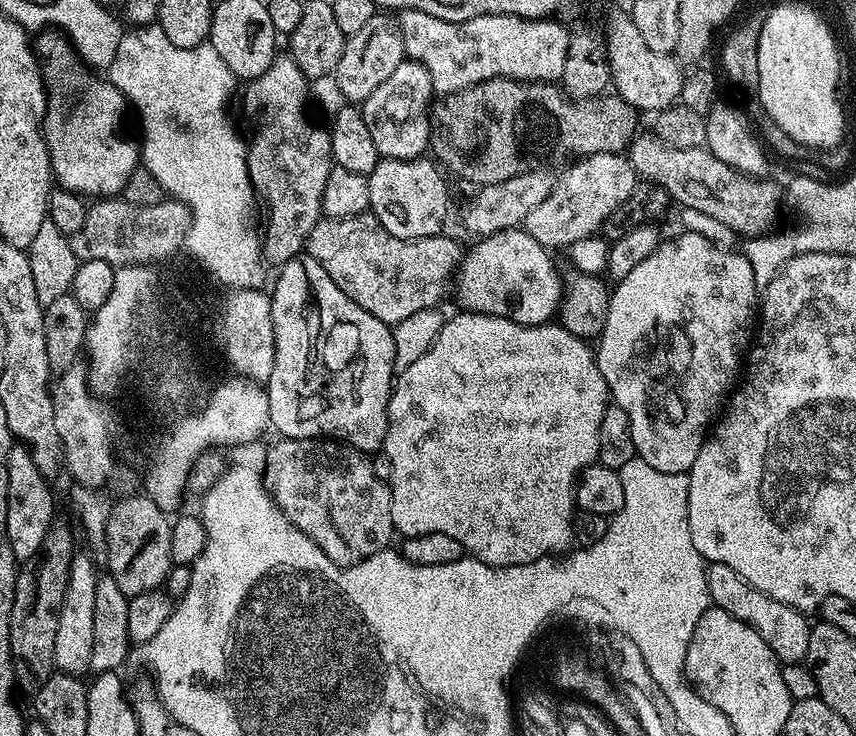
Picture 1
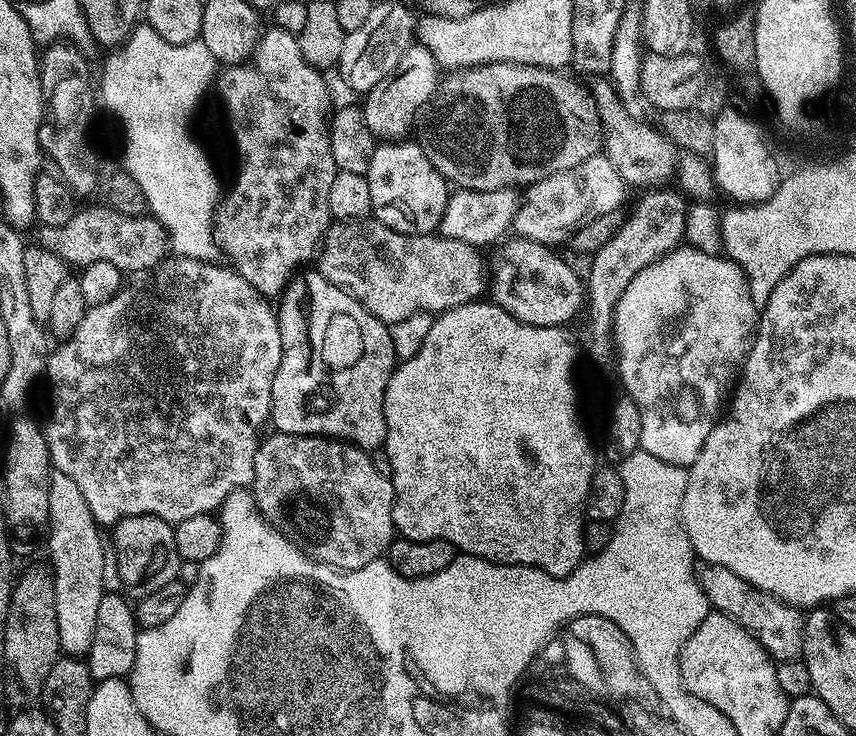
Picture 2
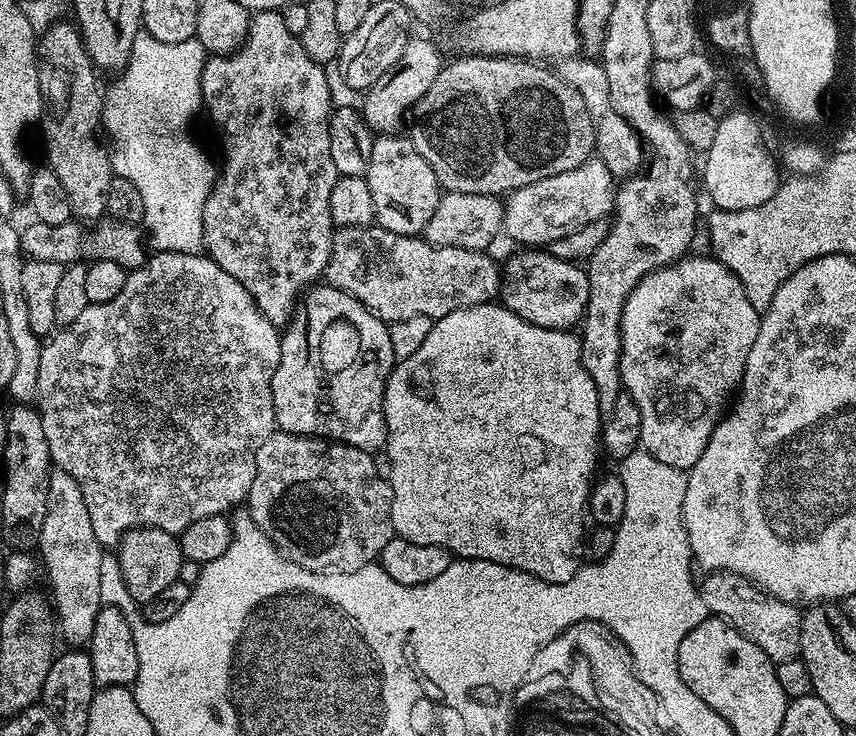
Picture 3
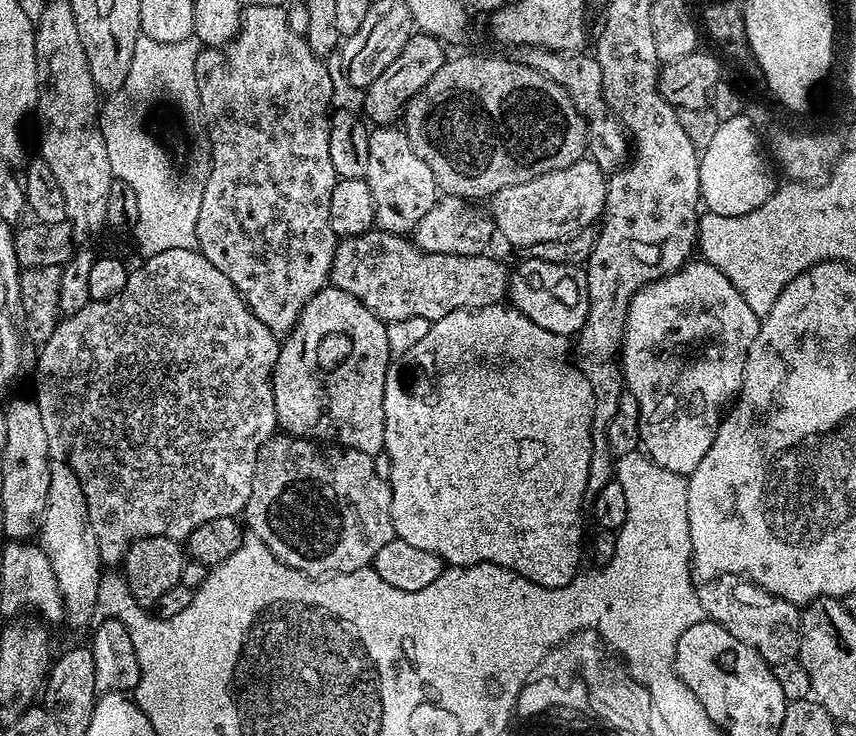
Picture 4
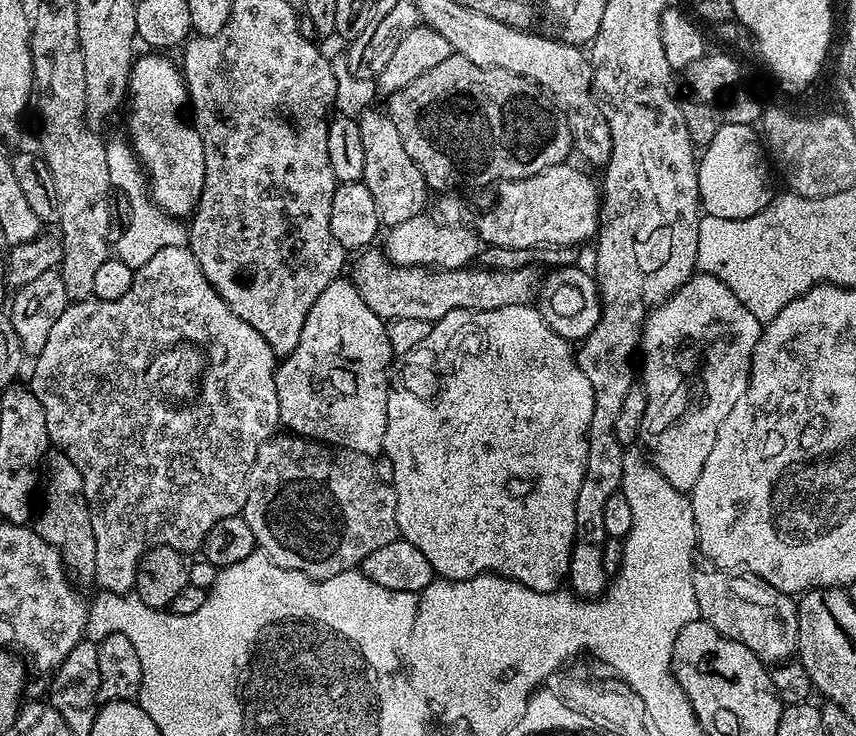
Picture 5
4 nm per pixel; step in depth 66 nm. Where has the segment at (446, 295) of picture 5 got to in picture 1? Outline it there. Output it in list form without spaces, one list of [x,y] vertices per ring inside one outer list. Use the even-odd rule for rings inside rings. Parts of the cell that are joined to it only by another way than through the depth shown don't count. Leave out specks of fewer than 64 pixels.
[[[366,211],[360,216],[338,216],[335,218],[321,218],[310,230],[306,245],[307,255],[313,256],[334,278],[334,282],[350,299],[358,302],[366,314],[374,314],[378,322],[394,326],[402,322],[402,318],[410,318],[410,314],[418,314],[418,310],[436,308],[443,298],[444,291],[449,291],[450,281],[455,277],[460,267],[462,247],[456,240],[451,240],[448,234],[431,236],[426,246],[419,240],[403,240],[394,238],[390,230],[386,230],[378,222],[378,218]]]

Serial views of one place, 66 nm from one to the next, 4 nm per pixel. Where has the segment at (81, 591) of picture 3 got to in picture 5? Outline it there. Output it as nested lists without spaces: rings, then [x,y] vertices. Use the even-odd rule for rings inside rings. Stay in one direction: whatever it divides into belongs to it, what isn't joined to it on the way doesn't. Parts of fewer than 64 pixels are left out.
[[[56,454],[56,457],[51,460],[52,457],[46,464],[47,471],[49,468],[52,473],[49,476],[47,473],[46,476],[46,491],[43,493],[42,507],[38,512],[38,520],[40,516],[38,531],[45,542],[60,551],[60,556],[64,559],[64,567],[74,573],[77,581],[91,581],[96,574],[94,570],[96,543],[94,526],[90,526],[90,510],[84,497],[82,474],[78,474],[78,466],[74,466],[74,462],[70,462],[68,456]]]

